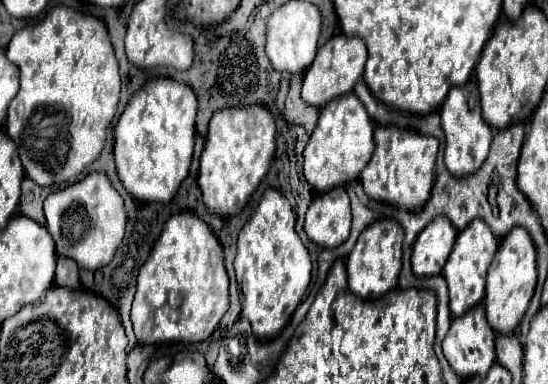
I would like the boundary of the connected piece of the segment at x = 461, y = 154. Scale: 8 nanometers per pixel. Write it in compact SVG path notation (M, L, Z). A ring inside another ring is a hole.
M474 80L466 82L464 86L454 86L448 92L448 98L442 104L442 128L446 134L446 150L444 150L444 162L452 176L468 176L474 174L486 160L490 142L492 142L492 130L482 120L480 114L480 100L478 100L478 86Z

